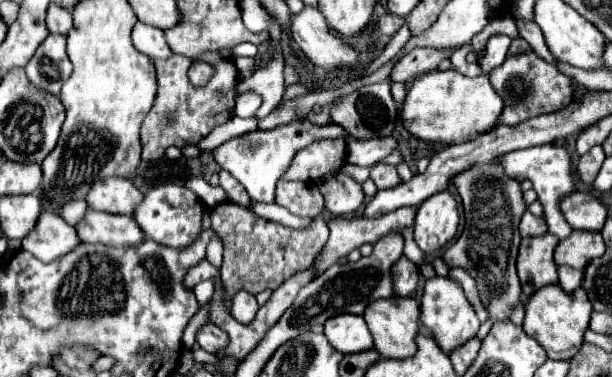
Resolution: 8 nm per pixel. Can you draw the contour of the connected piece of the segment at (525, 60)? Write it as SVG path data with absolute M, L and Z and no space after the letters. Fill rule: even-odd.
M519 53L519 55L507 57L505 63L489 75L489 79L493 81L493 89L497 89L497 93L501 93L501 99L505 101L505 109L497 119L497 125L513 127L531 117L561 111L573 99L571 79L563 75L555 65L543 61L535 53Z

